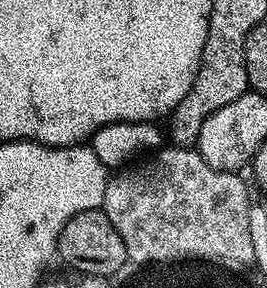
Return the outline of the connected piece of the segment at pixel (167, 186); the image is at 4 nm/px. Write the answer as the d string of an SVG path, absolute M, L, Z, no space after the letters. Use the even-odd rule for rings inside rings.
M175 147L159 149L142 163L125 167L107 181L101 209L124 242L125 251L136 260L178 258L178 256L206 256L230 266L242 266L250 258L250 240L246 236L246 202L250 193L239 173L226 173L212 168L199 156L197 149Z

